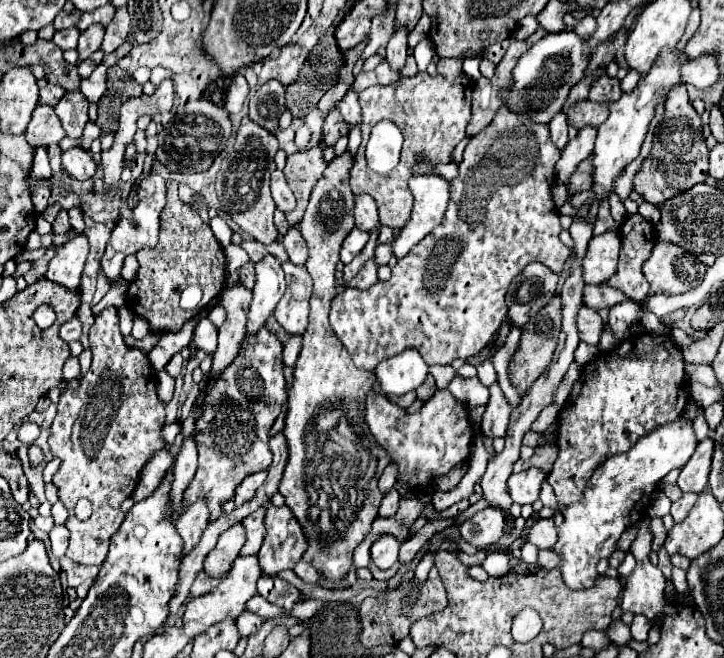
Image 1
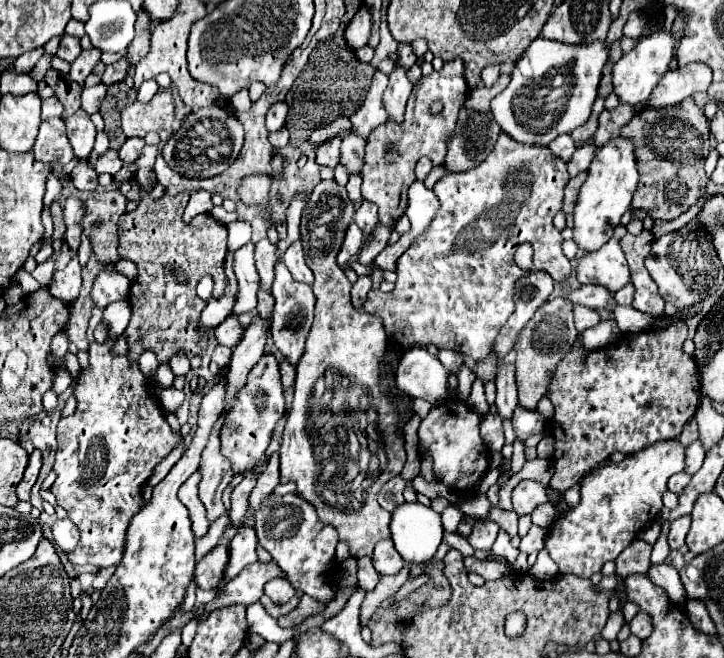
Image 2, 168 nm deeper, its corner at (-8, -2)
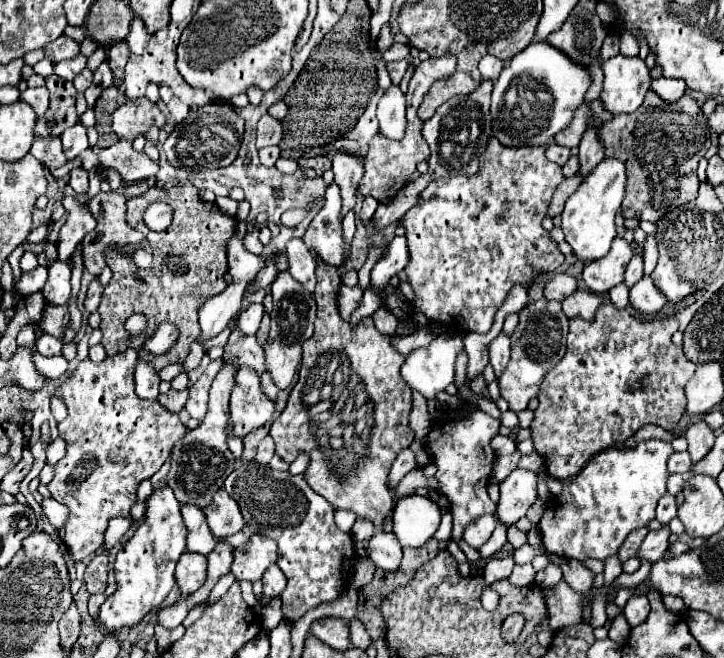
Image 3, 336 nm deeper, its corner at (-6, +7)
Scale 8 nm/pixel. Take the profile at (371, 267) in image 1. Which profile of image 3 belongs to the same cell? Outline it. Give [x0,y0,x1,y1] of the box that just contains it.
[338,285,362,319]

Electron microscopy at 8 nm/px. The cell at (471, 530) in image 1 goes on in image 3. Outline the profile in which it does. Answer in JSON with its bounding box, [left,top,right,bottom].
[462,515,496,549]

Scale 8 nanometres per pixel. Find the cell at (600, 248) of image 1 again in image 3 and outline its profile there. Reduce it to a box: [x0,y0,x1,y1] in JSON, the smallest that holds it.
[582,237,634,293]

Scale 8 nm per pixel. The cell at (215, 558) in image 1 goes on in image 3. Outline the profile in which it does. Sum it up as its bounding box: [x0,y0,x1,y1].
[176,553,208,593]

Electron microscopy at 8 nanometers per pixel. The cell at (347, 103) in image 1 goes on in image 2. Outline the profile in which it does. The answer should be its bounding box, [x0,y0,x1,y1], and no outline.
[340,132,364,174]

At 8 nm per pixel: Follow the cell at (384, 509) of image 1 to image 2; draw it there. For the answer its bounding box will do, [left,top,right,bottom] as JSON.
[378,474,406,512]

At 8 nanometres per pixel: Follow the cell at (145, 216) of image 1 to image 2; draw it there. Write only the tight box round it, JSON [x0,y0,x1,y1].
[92,268,130,308]

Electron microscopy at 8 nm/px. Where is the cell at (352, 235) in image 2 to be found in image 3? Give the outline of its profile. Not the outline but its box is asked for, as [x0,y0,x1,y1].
[304,183,344,265]

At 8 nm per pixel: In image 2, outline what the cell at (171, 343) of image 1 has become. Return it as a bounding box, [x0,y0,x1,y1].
[156,364,174,388]

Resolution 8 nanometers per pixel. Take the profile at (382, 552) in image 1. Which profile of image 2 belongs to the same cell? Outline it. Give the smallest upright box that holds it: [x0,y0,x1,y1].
[372,538,404,576]

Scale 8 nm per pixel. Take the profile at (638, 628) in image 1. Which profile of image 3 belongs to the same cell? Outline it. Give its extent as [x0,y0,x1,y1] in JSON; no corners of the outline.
[624,595,650,627]

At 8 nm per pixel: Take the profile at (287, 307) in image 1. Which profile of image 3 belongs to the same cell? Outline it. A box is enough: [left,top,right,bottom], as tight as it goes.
[266,271,316,389]

